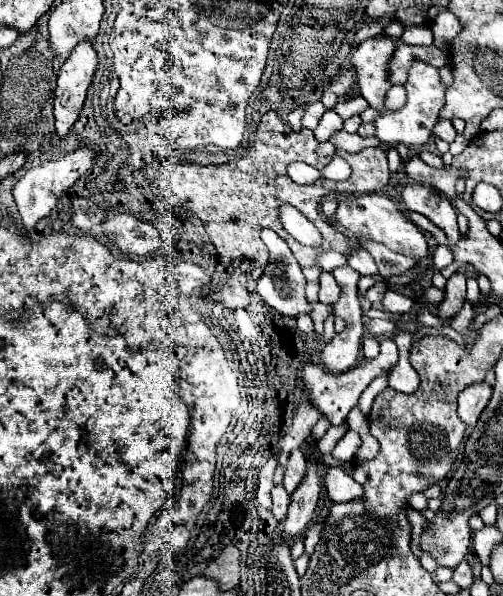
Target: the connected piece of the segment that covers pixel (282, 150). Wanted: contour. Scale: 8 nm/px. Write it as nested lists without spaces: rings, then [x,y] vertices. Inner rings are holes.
[[[262,121],[260,125],[248,125],[246,127],[246,137],[242,143],[240,157],[236,161],[228,163],[218,163],[218,165],[176,165],[172,173],[168,175],[168,183],[160,199],[178,199],[178,203],[184,203],[188,211],[192,211],[202,223],[204,229],[210,235],[210,241],[214,243],[218,257],[226,263],[234,259],[234,255],[250,255],[254,243],[258,247],[260,243],[260,229],[272,229],[276,231],[292,249],[296,261],[302,267],[302,273],[306,279],[306,298],[310,303],[318,303],[318,275],[320,269],[316,265],[316,255],[326,249],[334,249],[340,253],[352,253],[350,249],[350,239],[336,231],[330,223],[324,221],[324,217],[318,211],[320,199],[330,193],[338,191],[340,183],[328,181],[328,179],[318,179],[314,185],[300,187],[290,181],[286,175],[286,167],[292,161],[304,161],[310,163],[312,167],[324,169],[328,163],[326,159],[320,159],[316,155],[318,141],[314,139],[310,129],[300,129],[298,133],[290,131],[284,121]],[[290,203],[296,207],[300,213],[306,215],[306,219],[312,219],[316,227],[324,227],[324,245],[320,247],[304,247],[296,239],[292,239],[282,223],[280,223],[280,207]],[[226,255],[232,255],[230,259],[224,259]]]

